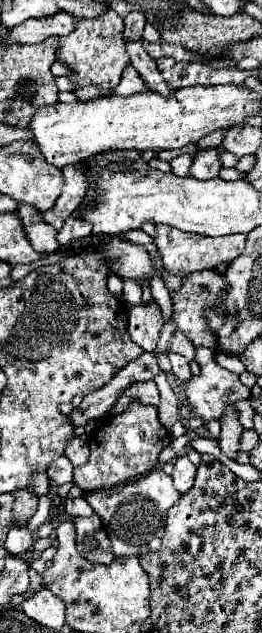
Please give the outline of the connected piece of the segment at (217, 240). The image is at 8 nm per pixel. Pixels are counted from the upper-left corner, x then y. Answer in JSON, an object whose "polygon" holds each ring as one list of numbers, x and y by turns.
{"polygon":[[156,225,156,237,152,239,162,261,164,261,164,267,174,273,170,277,166,277,166,289,168,291,174,291,174,289,180,289,180,277,176,275,178,271,184,271,184,273,192,273,192,271,204,271,204,269,216,269,218,263,222,261,234,261,242,249,244,249,244,243,246,243,246,237,244,235,230,235,230,237,202,237,202,235,196,235,196,233,182,233,174,227,168,227,168,225]]}

